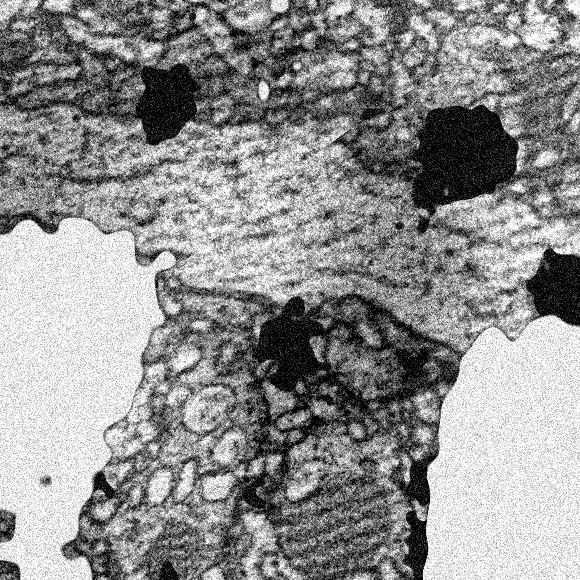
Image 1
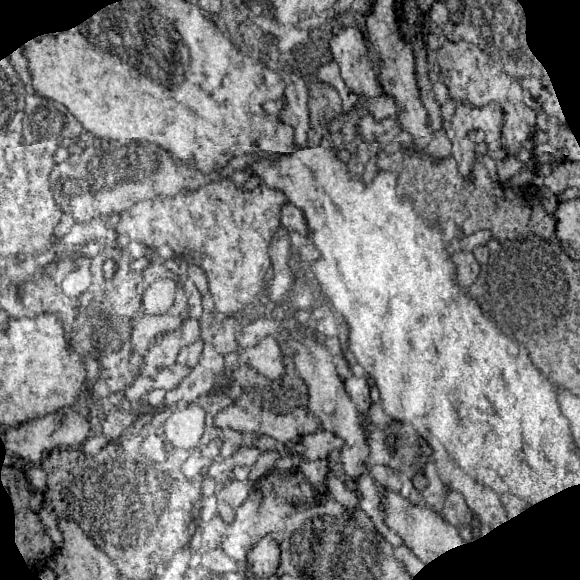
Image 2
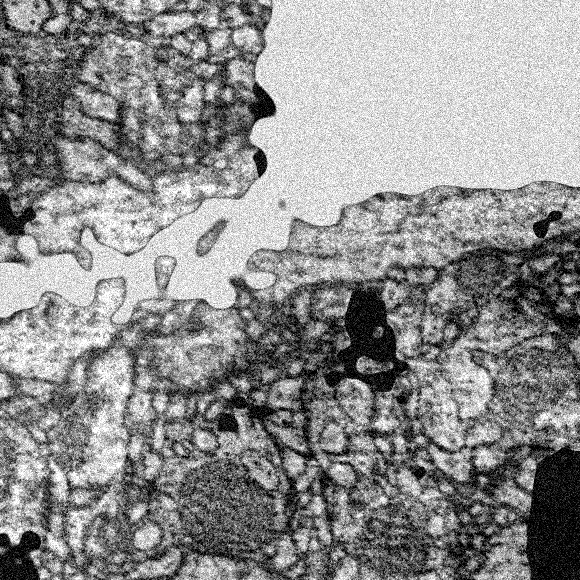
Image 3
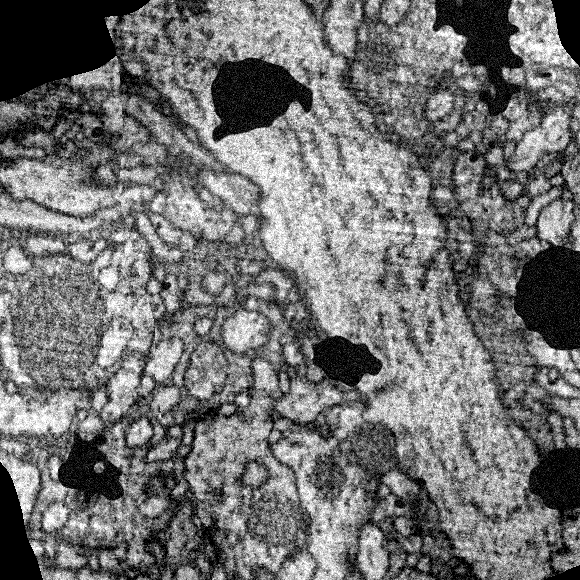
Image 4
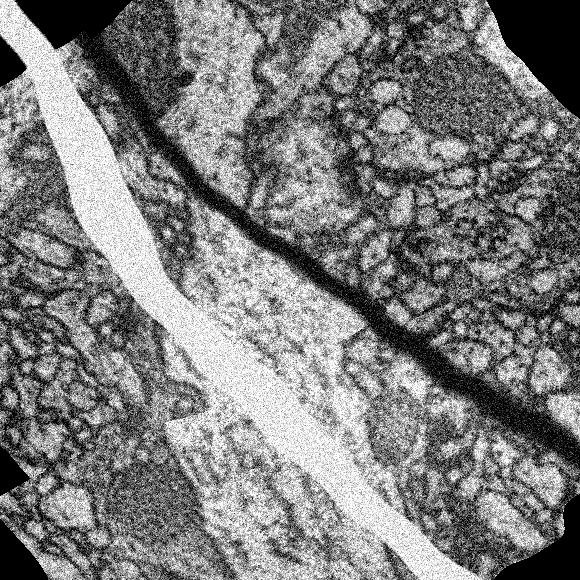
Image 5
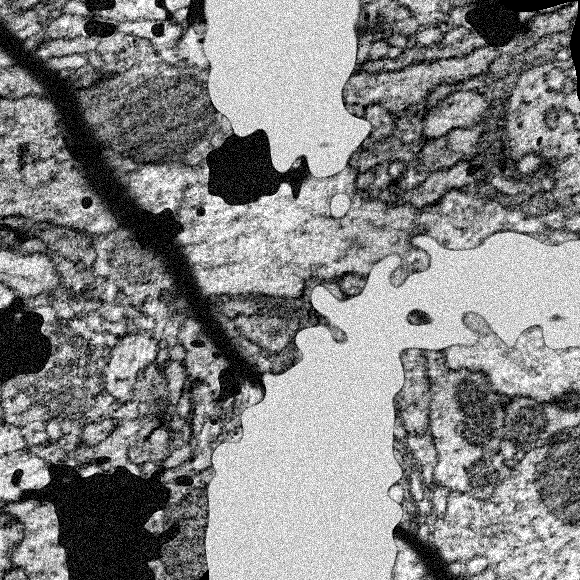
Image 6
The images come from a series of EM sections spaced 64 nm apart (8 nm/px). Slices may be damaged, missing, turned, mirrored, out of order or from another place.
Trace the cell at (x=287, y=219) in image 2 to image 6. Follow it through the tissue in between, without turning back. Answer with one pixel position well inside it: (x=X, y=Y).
(x=352, y=285)

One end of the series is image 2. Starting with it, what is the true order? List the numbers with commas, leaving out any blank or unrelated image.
2, 6, 5, 3, 1, 4

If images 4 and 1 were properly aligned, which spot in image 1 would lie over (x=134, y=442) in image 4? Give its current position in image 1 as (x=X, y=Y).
(x=203, y=494)

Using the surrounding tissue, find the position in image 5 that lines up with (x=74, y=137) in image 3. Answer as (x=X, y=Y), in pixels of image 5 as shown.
(x=50, y=199)

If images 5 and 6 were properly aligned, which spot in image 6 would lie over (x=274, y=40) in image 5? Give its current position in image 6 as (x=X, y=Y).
(x=493, y=401)

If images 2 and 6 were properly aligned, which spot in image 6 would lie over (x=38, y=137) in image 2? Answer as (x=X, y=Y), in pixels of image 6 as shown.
(x=513, y=441)

